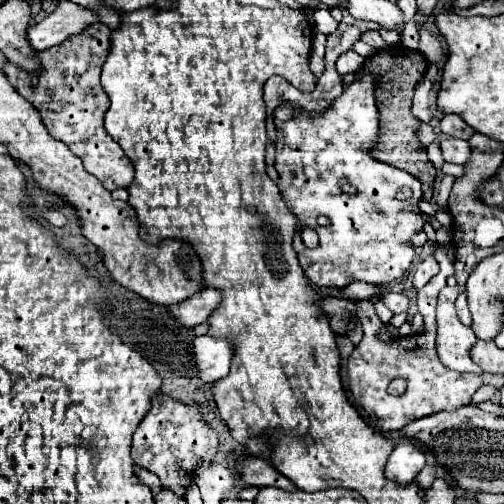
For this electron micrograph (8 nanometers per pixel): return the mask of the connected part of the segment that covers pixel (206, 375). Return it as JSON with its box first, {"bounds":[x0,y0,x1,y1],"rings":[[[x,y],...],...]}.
{"bounds":[192,335,234,383],"rings":[[[202,335],[202,337],[196,337],[192,345],[194,345],[192,351],[194,351],[202,381],[214,383],[228,375],[232,355],[234,355],[234,345],[230,339]]]}

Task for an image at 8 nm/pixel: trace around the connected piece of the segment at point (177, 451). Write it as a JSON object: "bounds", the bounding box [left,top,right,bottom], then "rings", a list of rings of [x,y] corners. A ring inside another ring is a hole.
{"bounds":[132,395,218,497],"rings":[[[158,395],[154,401],[152,401],[152,409],[146,413],[144,421],[138,425],[136,433],[134,433],[134,441],[132,441],[132,459],[136,465],[156,473],[162,481],[162,485],[166,489],[172,489],[178,497],[184,497],[184,491],[186,491],[186,485],[190,483],[192,479],[192,471],[196,469],[198,461],[200,459],[214,459],[216,455],[216,449],[218,449],[218,437],[216,433],[210,429],[210,425],[200,417],[200,413],[194,409],[194,407],[188,407],[188,405],[182,405],[178,401],[174,401],[172,397],[166,397],[166,395]]]}

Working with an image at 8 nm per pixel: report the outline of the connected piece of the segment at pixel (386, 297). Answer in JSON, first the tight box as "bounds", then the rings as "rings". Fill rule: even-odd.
{"bounds":[380,291,408,313],"rings":[[[384,291],[380,295],[380,301],[392,311],[392,313],[402,313],[408,309],[408,297],[400,295],[400,293],[392,293],[392,291]]]}

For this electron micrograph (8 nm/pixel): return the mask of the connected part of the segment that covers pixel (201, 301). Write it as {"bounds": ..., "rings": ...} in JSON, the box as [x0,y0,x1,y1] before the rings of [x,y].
{"bounds":[172,287,222,327],"rings":[[[206,287],[198,297],[190,297],[190,301],[182,301],[182,305],[172,305],[172,315],[186,327],[194,327],[206,323],[212,311],[222,303],[222,291]]]}

